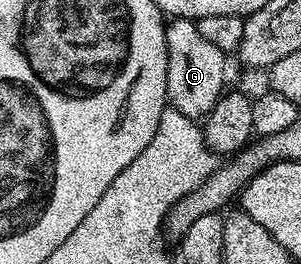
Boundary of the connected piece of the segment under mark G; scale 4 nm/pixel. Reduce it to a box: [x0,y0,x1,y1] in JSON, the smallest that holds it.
[165,19,227,121]

